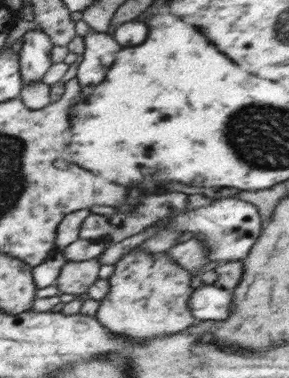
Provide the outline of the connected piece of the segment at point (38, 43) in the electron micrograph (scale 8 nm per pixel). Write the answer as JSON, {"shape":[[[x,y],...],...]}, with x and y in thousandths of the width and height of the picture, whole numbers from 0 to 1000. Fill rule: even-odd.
{"shape":[[[100,79],[80,93],[66,143],[69,196],[83,222],[149,217],[180,172],[173,98],[145,79]]]}

